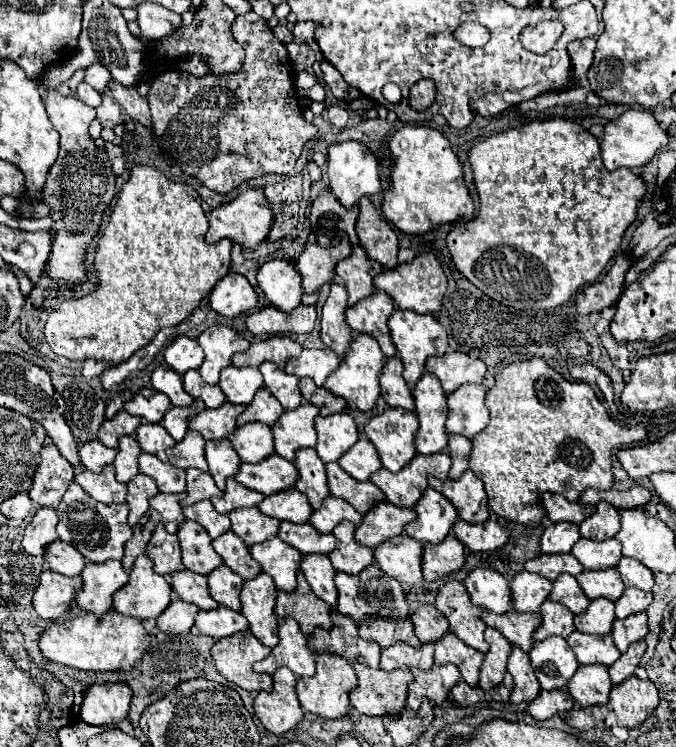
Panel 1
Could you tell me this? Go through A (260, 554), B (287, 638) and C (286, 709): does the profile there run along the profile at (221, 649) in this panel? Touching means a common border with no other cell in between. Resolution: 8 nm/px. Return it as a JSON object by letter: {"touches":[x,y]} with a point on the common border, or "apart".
{"A":"apart","B":{"touches":[259,661]},"C":{"touches":[271,689]}}

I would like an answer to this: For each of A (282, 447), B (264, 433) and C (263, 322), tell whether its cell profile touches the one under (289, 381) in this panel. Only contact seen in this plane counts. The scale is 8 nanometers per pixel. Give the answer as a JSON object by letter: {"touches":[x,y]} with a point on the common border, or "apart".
{"A":{"touches":[295,407]},"B":"apart","C":"apart"}

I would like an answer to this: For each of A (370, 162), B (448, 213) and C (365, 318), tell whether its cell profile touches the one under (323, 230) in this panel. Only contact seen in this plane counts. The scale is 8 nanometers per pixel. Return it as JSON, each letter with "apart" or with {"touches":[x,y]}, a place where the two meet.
{"A":{"touches":[339,200]},"B":"apart","C":"apart"}

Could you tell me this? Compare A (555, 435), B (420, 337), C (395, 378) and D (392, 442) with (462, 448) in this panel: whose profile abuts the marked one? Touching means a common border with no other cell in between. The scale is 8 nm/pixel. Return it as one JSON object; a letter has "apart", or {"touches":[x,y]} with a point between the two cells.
{"A":{"touches":[469,453]},"B":"apart","C":"apart","D":"apart"}

